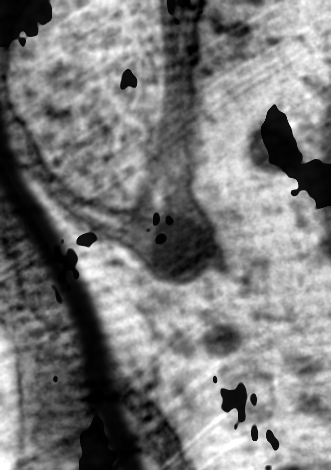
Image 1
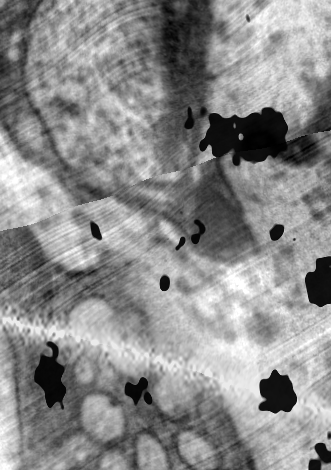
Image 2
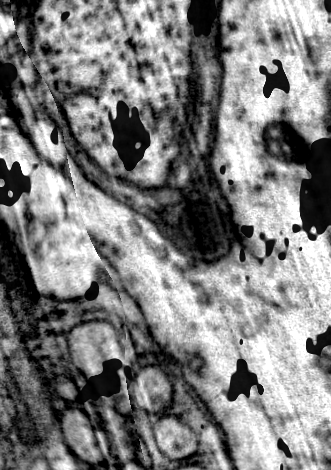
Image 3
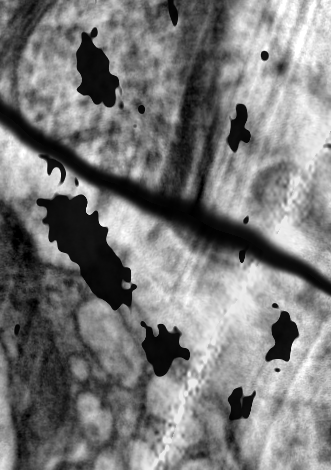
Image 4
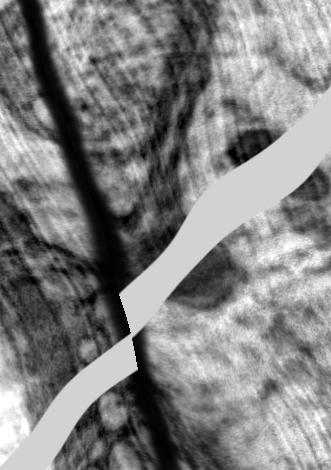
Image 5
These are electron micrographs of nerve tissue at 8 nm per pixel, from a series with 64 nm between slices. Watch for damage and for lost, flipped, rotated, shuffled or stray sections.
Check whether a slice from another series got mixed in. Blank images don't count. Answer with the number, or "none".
none

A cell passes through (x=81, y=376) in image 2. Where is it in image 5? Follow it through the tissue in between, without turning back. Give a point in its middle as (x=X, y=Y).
(x=88, y=348)

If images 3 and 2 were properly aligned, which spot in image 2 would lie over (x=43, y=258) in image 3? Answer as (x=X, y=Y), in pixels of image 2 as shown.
(x=50, y=233)

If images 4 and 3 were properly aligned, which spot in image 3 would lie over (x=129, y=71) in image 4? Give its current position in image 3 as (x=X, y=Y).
(x=142, y=32)

